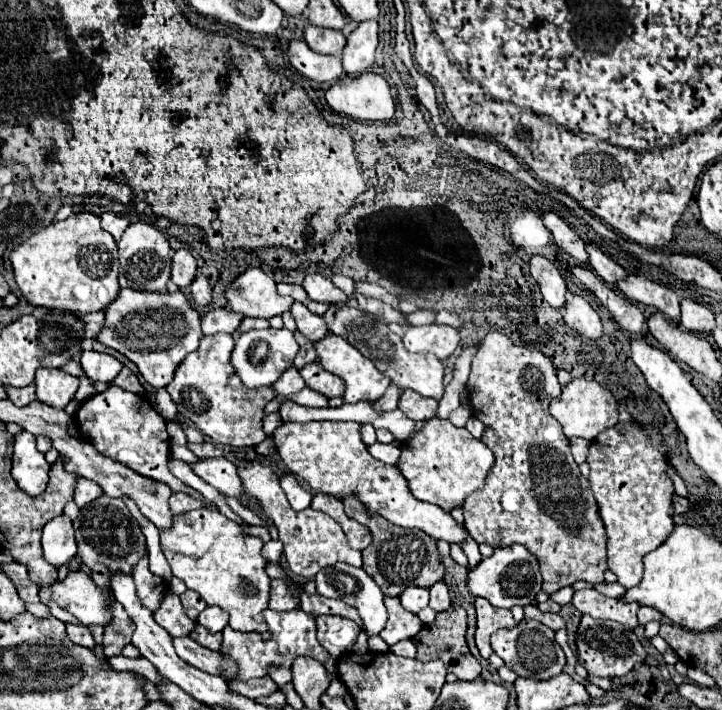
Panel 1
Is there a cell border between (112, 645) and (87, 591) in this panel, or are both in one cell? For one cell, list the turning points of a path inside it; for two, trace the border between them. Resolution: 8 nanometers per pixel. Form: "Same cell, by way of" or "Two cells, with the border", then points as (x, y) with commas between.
Two cells, with the border (105, 628), (106, 624), (110, 623), (110, 606), (112, 601)

